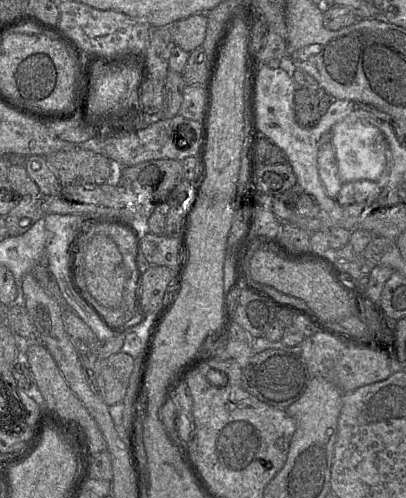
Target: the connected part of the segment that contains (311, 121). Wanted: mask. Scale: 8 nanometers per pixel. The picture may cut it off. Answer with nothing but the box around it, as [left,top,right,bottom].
[295,87,333,128]

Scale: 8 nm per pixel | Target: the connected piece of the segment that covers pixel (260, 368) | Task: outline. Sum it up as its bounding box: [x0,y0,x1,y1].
[241,349,311,409]

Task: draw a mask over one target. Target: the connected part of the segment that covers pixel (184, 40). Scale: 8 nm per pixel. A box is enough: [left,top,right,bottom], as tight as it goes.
[169,13,207,52]

